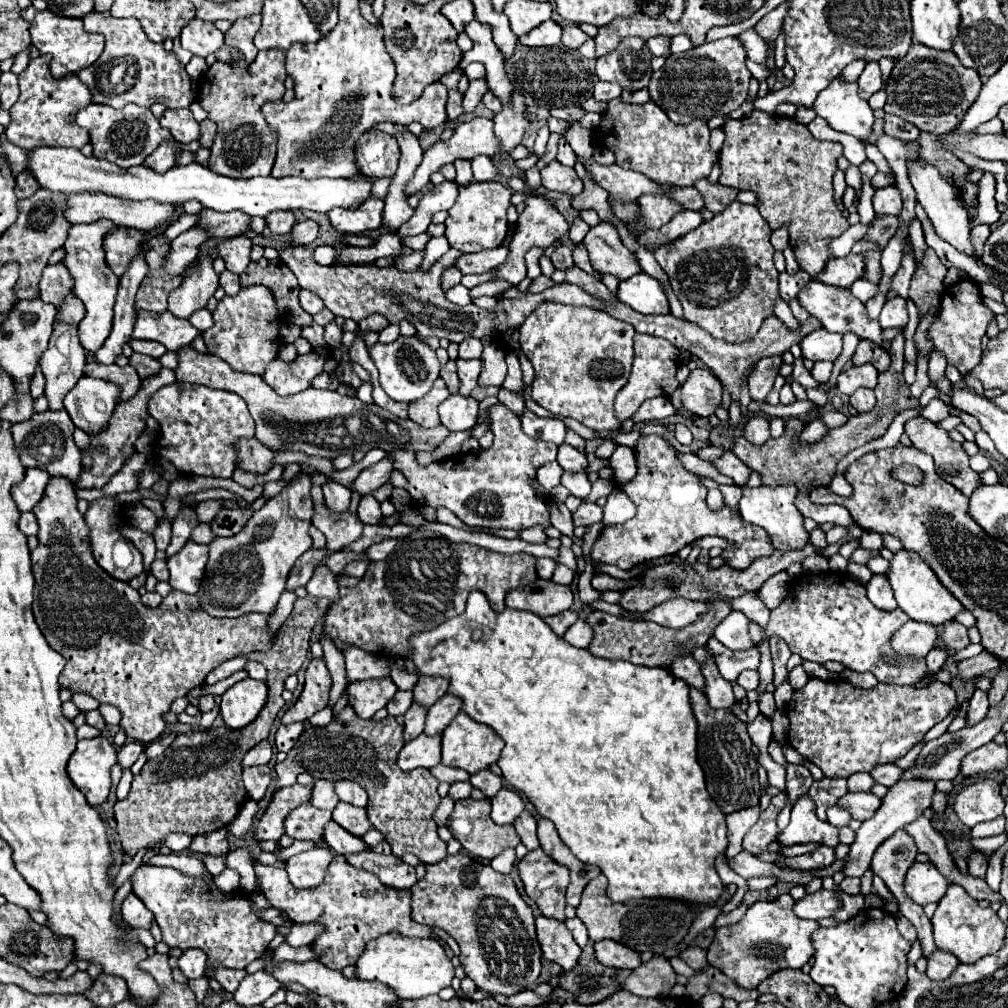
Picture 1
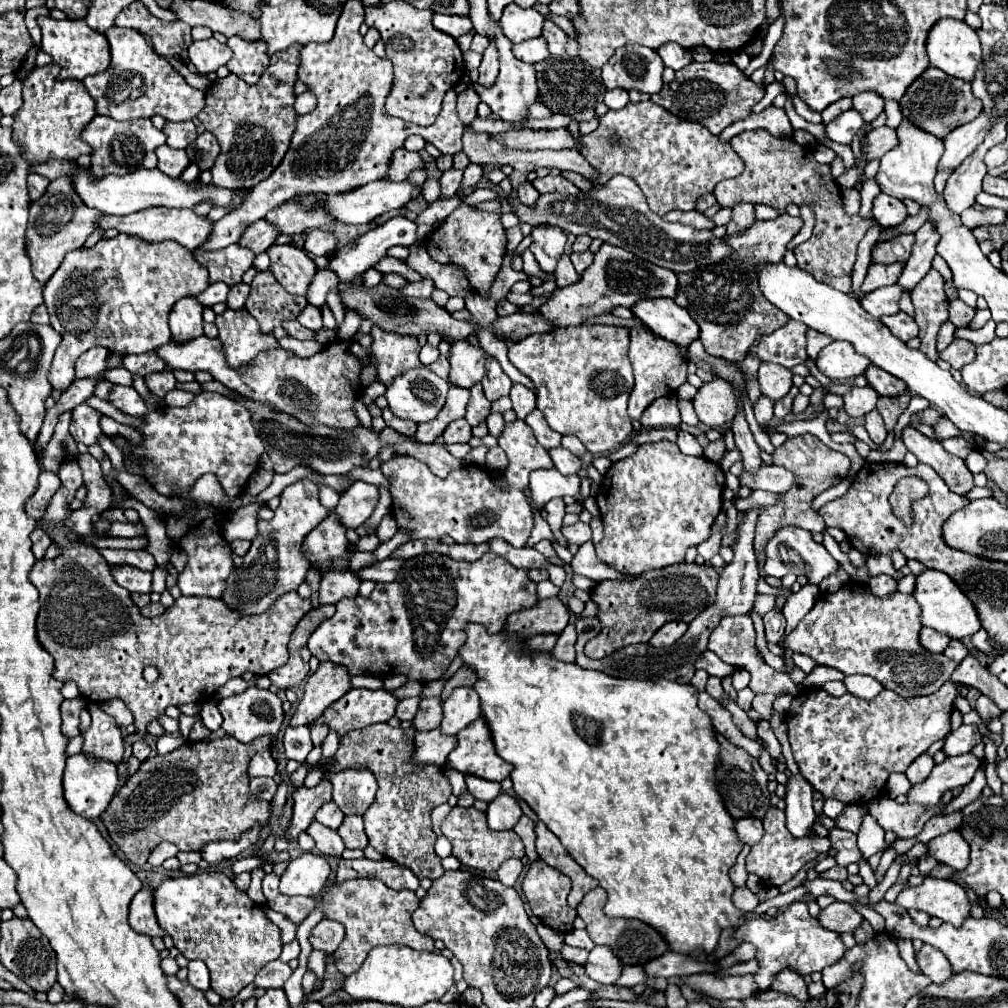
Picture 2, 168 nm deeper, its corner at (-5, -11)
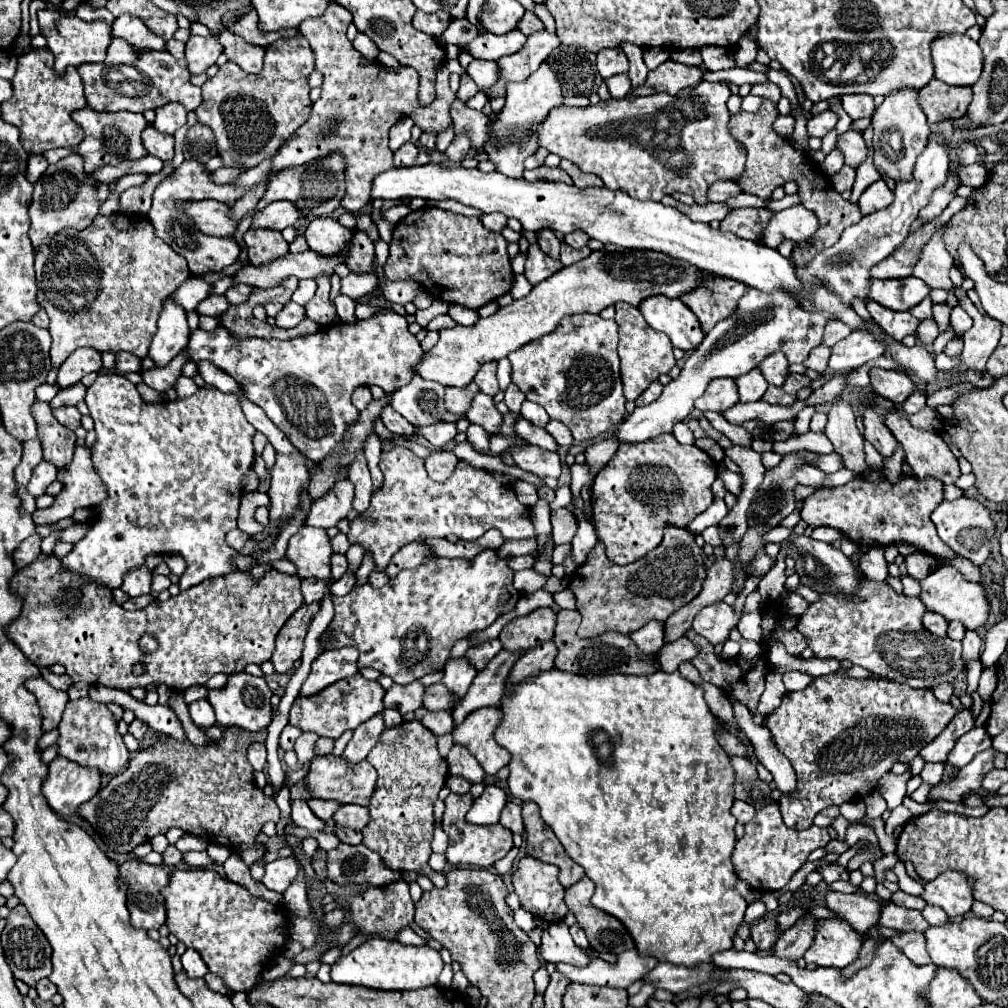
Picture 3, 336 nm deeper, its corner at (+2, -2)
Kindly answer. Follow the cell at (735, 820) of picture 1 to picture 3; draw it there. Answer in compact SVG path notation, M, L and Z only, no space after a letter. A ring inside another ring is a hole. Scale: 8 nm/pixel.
M736 800L734 806L732 806L732 814L734 814L736 820L742 822L742 824L744 824L744 822L750 822L750 820L754 818L754 812L756 812L756 810L754 810L748 802L744 802L744 800Z

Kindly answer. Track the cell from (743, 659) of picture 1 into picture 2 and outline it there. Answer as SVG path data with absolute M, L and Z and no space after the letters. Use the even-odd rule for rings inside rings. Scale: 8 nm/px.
M705 651L703 657L695 663L695 667L705 669L709 675L715 675L715 677L721 677L721 679L725 679L725 677L729 677L737 671L737 667L731 667L731 665L723 663L713 651Z

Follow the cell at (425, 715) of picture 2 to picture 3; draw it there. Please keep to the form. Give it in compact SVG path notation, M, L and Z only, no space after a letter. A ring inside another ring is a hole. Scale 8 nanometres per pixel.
M442 682L428 686L426 696L424 696L424 706L428 710L450 710L452 704L454 704L452 692L448 692Z

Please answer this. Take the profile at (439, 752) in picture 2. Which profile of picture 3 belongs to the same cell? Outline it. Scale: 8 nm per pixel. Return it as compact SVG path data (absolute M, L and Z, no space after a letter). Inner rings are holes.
M418 708L416 712L416 720L420 720L428 730L432 730L436 736L440 734L448 734L452 732L452 714L450 710L438 710L438 712L432 712L432 710L426 710L426 708Z

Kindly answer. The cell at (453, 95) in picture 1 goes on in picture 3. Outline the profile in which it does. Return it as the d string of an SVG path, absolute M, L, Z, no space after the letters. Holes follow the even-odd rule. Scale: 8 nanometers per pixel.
M462 74L462 80L460 80L460 90L458 90L458 98L462 100L462 102L466 102L468 98L472 98L474 94L478 92L478 86L474 84L474 80L468 76L468 74Z

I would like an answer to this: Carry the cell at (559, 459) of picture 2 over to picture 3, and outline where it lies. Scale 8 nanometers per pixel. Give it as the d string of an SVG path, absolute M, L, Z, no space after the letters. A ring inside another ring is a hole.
M518 416L518 420L516 420L516 434L520 434L528 444L536 444L544 450L556 452L556 448L558 448L558 444L552 440L552 436L546 434L544 428L538 428L538 426L526 422L522 416Z

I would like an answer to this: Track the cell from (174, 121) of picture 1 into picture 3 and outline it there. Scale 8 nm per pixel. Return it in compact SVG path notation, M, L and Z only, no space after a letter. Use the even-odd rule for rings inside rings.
M178 102L164 104L164 106L156 108L154 128L164 134L174 134L180 126L186 124L186 114L188 114L188 110L184 106L180 106Z

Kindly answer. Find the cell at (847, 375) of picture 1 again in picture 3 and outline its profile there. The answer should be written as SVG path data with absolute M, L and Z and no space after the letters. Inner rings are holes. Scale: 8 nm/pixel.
M836 400L828 412L826 436L834 446L834 452L840 456L844 468L854 470L856 474L864 474L864 436L858 432L852 408L846 400Z

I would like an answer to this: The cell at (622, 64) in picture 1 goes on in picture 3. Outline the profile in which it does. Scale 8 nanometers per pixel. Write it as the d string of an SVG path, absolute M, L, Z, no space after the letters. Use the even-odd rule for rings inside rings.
M606 48L598 52L598 70L602 78L628 72L628 58L620 48Z

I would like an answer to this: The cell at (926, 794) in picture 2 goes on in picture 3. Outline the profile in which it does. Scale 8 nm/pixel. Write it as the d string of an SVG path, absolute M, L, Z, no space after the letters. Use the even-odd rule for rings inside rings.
M974 728L972 732L964 734L964 736L956 742L956 746L954 746L954 750L950 752L946 764L952 764L952 766L956 766L956 768L962 768L962 766L966 766L978 752L988 750L990 744L992 744L990 734L988 734L984 728Z

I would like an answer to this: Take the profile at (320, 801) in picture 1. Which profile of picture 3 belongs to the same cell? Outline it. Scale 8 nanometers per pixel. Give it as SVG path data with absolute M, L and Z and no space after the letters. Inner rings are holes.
M310 798L308 800L308 806L310 806L310 810L320 818L320 820L324 820L324 822L328 822L332 816L334 816L334 812L338 810L338 802L332 802L332 800L316 800L316 798Z

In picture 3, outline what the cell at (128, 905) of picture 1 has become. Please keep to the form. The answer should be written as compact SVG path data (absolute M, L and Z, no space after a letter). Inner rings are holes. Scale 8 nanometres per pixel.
M126 860L118 876L126 888L126 904L134 928L160 928L166 922L166 906L162 888L168 886L170 874L164 866Z

